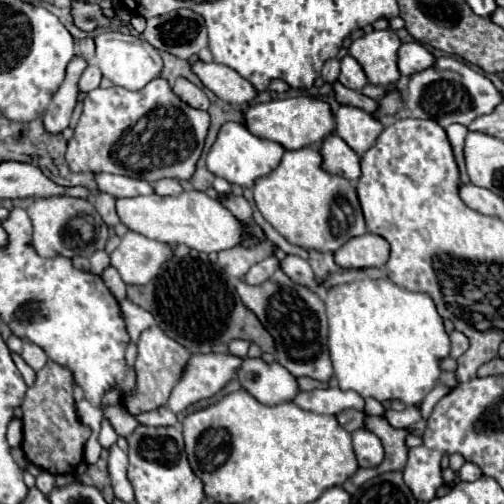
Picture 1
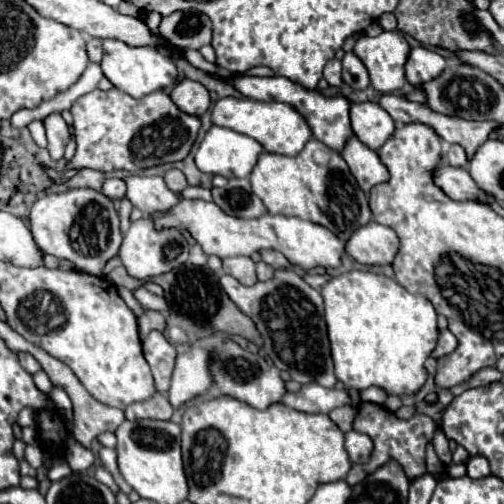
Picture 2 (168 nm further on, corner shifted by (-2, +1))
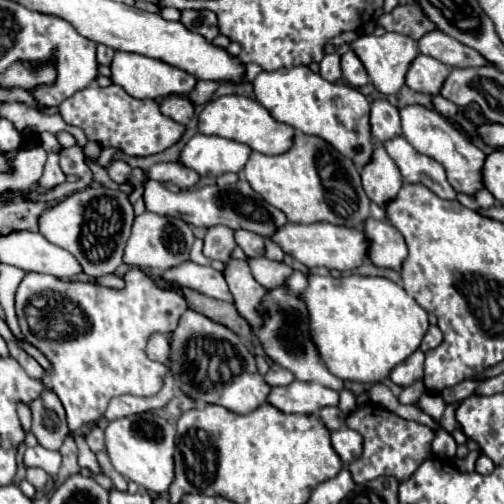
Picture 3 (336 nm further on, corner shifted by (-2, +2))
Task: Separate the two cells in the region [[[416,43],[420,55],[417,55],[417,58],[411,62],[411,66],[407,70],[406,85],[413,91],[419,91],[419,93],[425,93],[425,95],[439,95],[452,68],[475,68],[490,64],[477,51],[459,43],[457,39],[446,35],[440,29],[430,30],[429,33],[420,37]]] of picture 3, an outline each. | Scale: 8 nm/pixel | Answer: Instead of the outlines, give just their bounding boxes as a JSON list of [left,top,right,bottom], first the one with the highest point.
[[416,29,490,68],[406,55,450,95]]

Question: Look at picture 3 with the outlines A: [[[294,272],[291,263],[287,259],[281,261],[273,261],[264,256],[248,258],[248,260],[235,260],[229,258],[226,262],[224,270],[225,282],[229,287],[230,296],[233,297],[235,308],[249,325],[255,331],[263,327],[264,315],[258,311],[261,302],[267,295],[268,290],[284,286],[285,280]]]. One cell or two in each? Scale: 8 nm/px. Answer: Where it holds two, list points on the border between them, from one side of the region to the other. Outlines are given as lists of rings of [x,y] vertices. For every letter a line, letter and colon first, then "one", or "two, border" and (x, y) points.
A: two, border (248, 260), (247, 264), (252, 275), (268, 289)

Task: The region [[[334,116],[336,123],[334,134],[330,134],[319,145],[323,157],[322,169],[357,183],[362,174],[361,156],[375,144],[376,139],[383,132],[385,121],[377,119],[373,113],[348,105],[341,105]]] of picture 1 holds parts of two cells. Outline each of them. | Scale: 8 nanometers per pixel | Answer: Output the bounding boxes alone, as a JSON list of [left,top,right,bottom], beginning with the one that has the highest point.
[[334,105,385,156],[319,134,361,182]]

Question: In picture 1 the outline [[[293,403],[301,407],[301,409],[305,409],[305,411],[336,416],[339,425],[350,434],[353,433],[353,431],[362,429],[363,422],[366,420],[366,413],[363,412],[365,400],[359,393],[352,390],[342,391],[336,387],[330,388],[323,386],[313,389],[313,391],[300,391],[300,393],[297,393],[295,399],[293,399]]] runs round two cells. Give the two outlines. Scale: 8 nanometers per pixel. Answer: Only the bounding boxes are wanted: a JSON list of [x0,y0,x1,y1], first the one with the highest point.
[[293,386,365,415],[336,409,366,434]]

